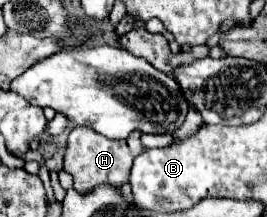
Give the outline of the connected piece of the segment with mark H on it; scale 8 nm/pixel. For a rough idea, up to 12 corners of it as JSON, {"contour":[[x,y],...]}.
{"contour":[[73,126],[63,170],[77,192],[121,186],[143,152],[141,132],[109,140]]}

